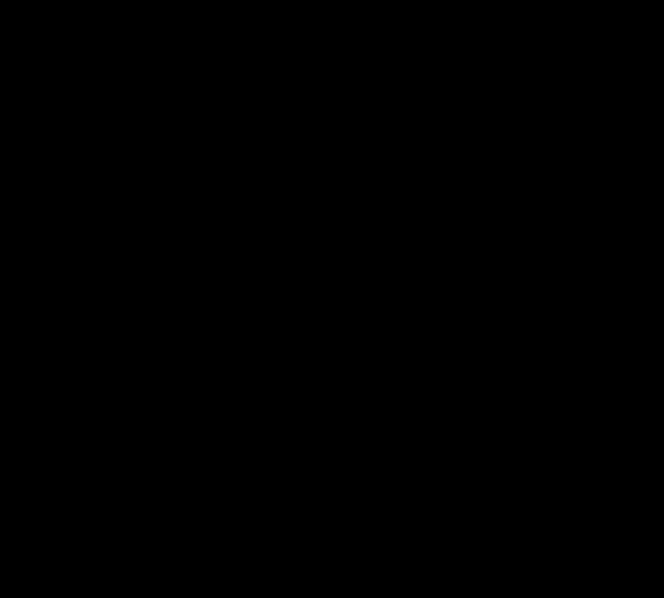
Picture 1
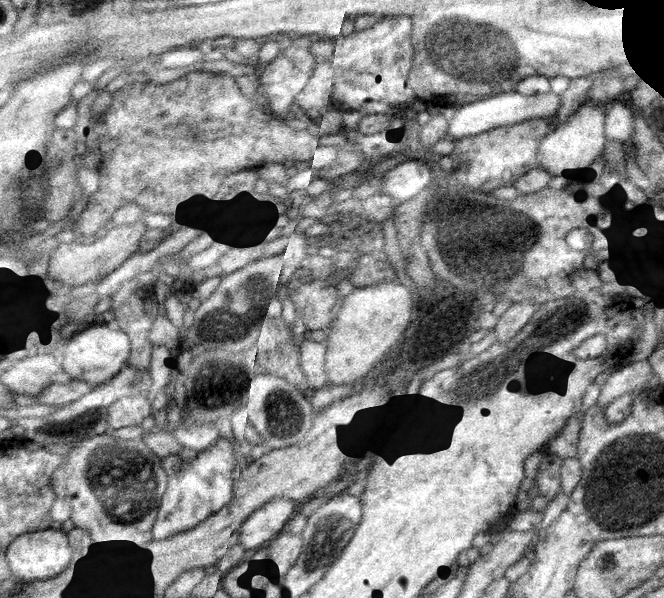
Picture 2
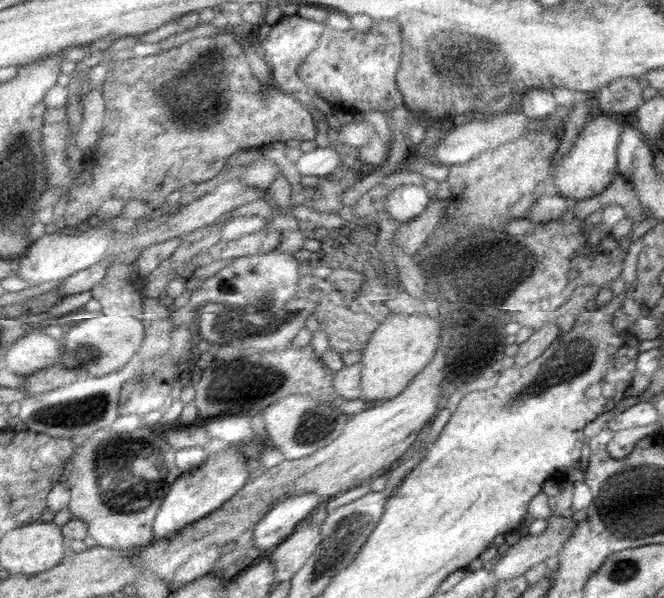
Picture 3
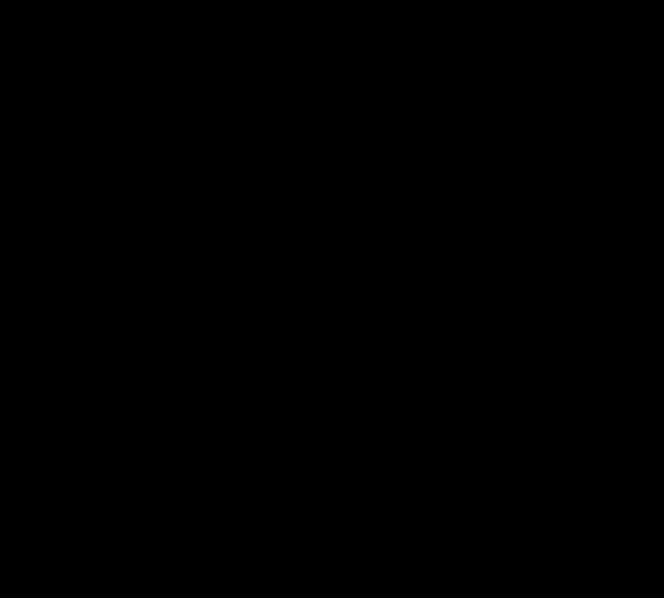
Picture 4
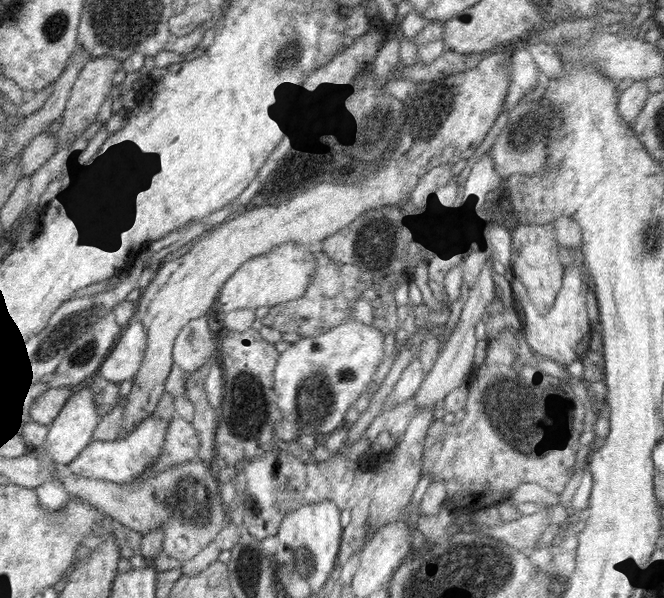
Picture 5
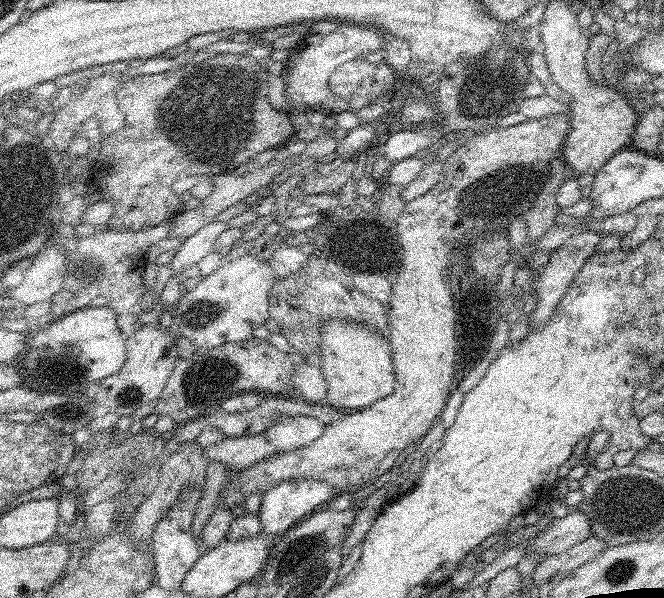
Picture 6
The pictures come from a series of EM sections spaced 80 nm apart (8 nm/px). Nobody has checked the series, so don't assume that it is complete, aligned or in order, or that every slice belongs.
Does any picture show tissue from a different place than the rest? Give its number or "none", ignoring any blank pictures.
none

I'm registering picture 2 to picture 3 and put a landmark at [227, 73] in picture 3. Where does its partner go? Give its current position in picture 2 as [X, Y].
[224, 105]

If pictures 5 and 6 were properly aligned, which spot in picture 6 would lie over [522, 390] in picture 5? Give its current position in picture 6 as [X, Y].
[239, 117]

